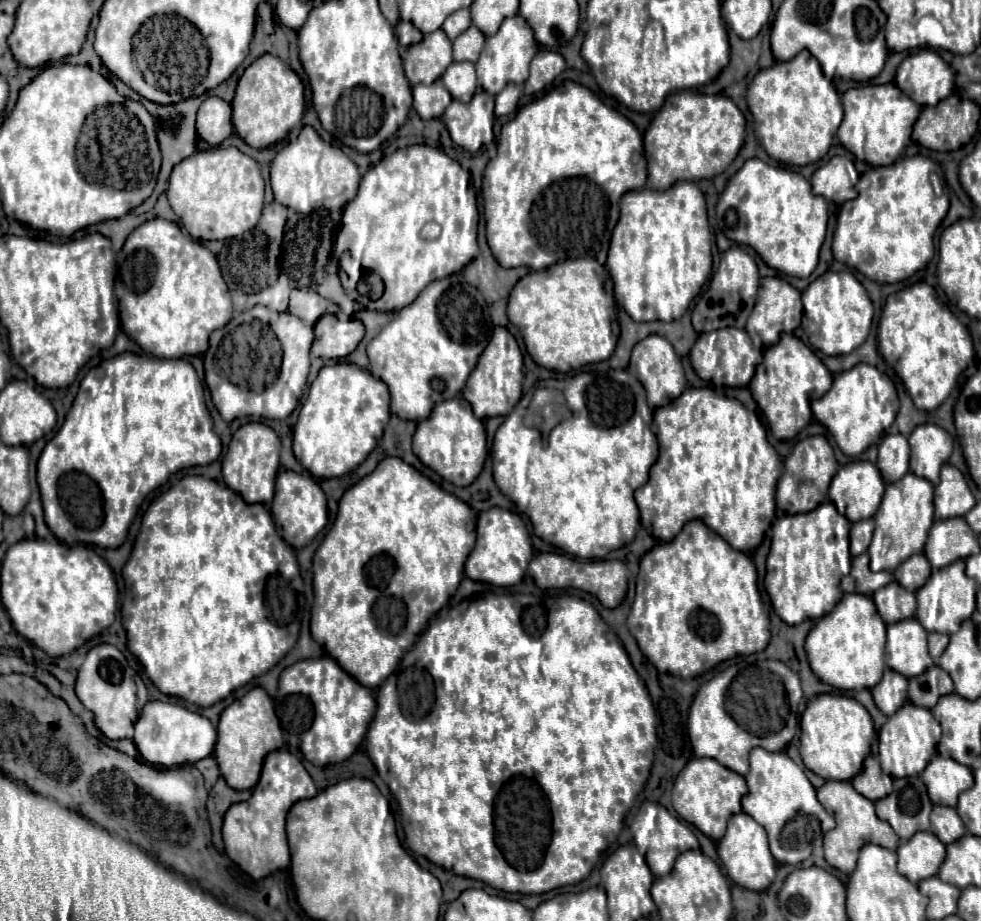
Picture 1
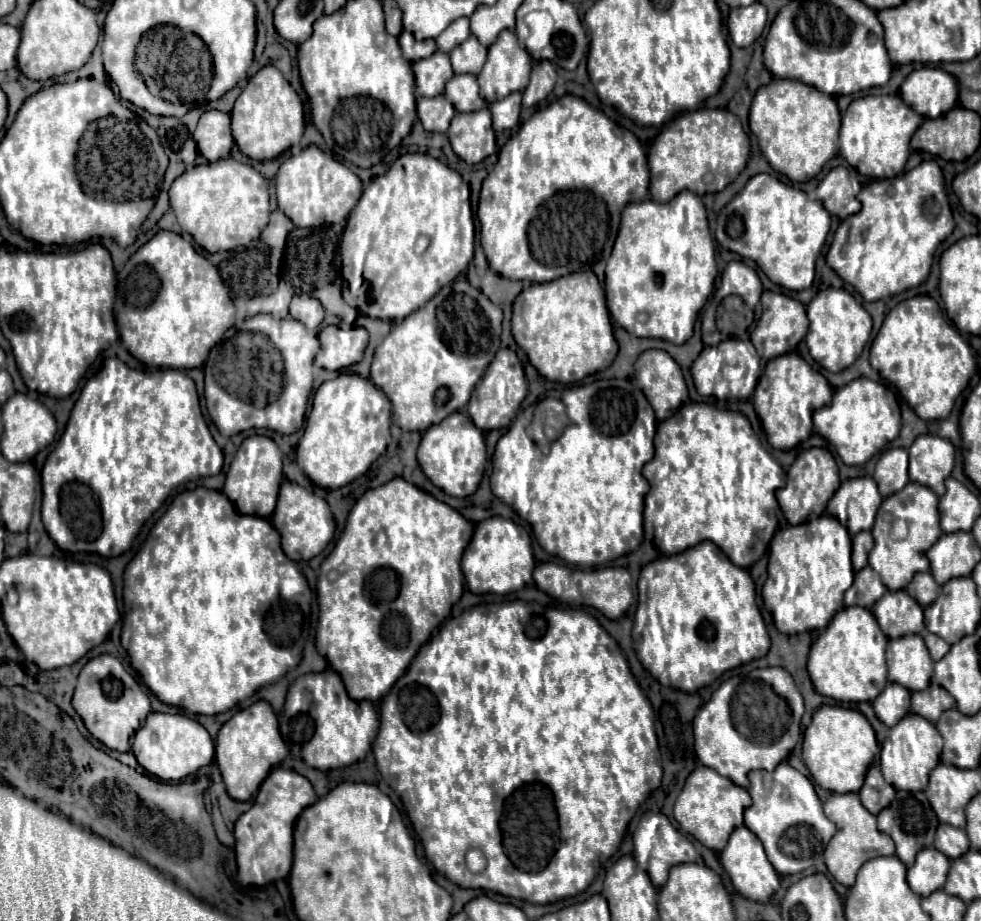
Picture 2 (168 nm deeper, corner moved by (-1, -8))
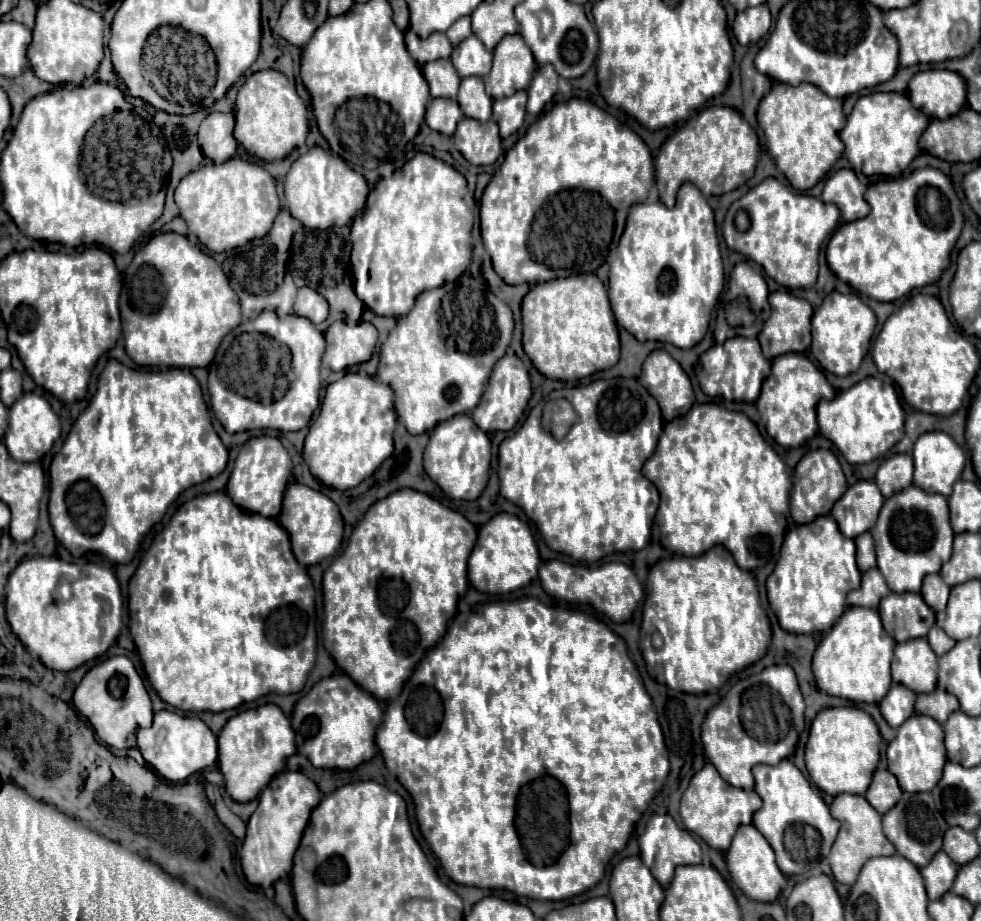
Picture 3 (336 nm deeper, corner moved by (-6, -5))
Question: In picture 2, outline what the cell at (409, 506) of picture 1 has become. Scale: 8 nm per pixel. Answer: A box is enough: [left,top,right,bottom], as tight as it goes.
[316,477,474,703]

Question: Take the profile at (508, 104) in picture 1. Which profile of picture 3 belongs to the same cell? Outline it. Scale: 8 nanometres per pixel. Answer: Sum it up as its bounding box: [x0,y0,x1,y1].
[493,90,527,138]

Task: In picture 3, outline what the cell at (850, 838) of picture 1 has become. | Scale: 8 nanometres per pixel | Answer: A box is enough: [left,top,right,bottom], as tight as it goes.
[829,794,895,886]

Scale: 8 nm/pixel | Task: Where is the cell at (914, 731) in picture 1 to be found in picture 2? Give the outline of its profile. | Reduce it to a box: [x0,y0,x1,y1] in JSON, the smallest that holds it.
[882,713,942,791]

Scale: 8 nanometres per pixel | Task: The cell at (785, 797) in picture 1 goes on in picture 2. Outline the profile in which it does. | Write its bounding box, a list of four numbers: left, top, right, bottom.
[744,761,836,875]

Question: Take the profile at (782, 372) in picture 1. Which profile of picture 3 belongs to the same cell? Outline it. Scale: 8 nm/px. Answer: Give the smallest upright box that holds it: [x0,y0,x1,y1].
[757,354,835,448]

